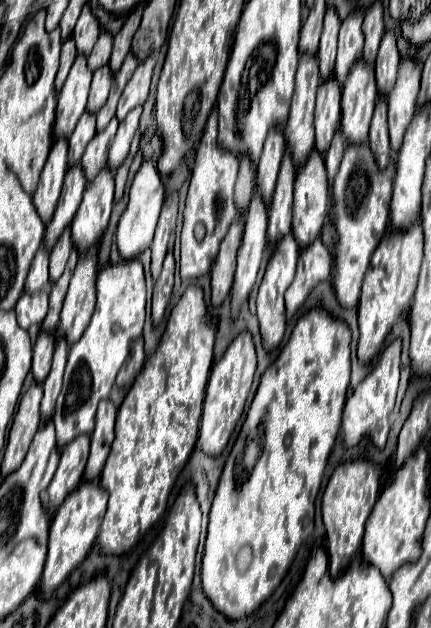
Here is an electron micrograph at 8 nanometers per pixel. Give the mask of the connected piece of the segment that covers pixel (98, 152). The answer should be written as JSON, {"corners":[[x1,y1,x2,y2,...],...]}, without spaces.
{"corners":[[112,118,110,124,106,126,104,132,96,134,92,138,92,142,88,144,84,156,82,156,82,170,86,174,86,180,94,180,94,176,98,176,98,172,102,168,106,168,106,162,108,162,108,148,116,136,116,130,118,130,118,118]]}

